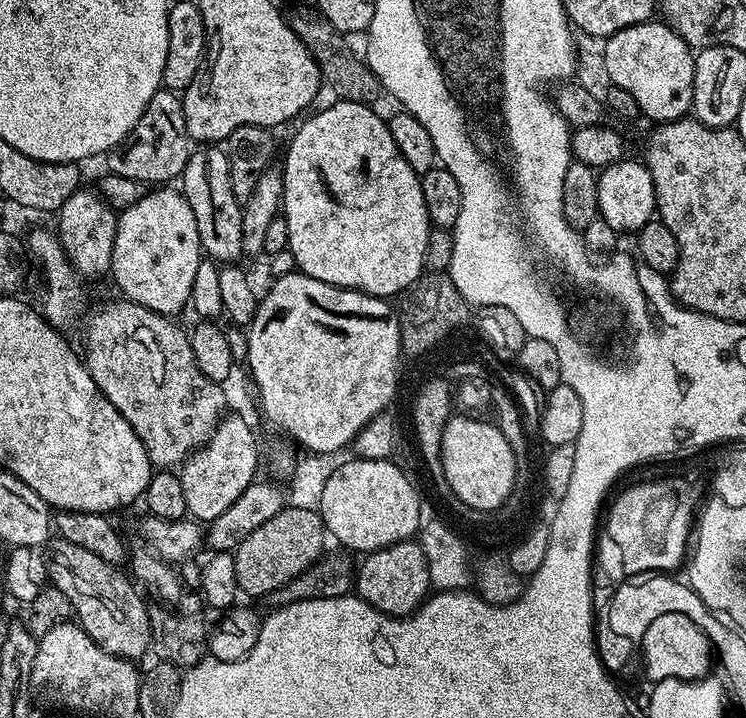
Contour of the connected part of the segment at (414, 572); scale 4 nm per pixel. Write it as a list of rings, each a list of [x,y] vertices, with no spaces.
[[[415,539],[403,540],[367,553],[354,572],[354,592],[387,616],[411,616],[429,595],[426,554]]]

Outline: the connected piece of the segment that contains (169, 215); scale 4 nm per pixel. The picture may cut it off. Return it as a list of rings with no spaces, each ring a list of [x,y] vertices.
[[[156,186],[145,191],[144,196],[134,206],[123,209],[116,222],[114,254],[112,255],[111,279],[116,279],[120,287],[119,295],[126,300],[133,300],[146,310],[154,310],[169,318],[179,317],[183,308],[189,307],[194,286],[194,273],[202,259],[202,249],[198,238],[198,222],[194,222],[194,210],[186,202],[183,191],[172,189],[172,186]]]

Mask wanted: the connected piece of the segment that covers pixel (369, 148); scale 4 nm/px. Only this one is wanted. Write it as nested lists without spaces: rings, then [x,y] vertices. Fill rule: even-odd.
[[[337,99],[336,104],[316,112],[296,133],[288,144],[288,153],[284,156],[284,198],[282,201],[282,214],[286,218],[286,226],[290,226],[290,238],[288,249],[294,254],[296,266],[299,271],[310,278],[318,278],[327,284],[333,284],[339,288],[350,288],[353,292],[364,292],[368,296],[392,298],[411,286],[424,272],[424,255],[426,254],[426,238],[430,231],[428,215],[426,214],[426,202],[422,202],[422,186],[420,176],[414,170],[410,170],[410,162],[402,158],[394,138],[390,134],[385,117],[379,116],[375,107]]]

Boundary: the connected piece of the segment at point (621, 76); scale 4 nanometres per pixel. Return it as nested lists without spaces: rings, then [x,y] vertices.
[[[665,22],[631,24],[603,41],[606,71],[611,83],[626,90],[652,122],[678,120],[689,115],[694,94],[696,61],[693,49]]]

